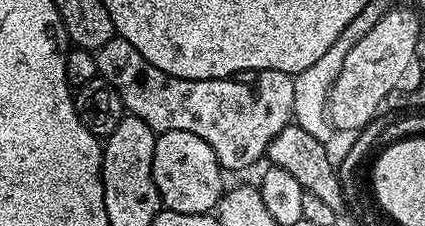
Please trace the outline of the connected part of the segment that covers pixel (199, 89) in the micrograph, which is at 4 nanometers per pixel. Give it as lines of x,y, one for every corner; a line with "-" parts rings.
114,36
95,52
97,73
123,100
132,117
143,120
154,132
182,130
195,132
199,140
207,140
226,171
245,170
264,159
271,140
294,121
294,75
278,70
263,70
253,83
236,77
211,80
176,78
143,60
129,41

